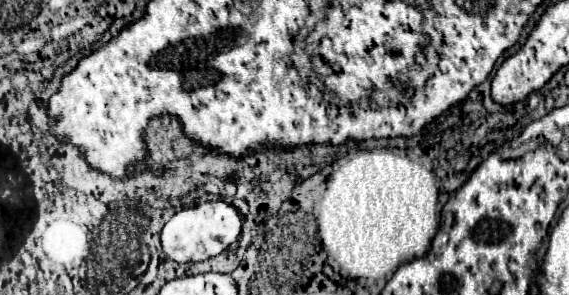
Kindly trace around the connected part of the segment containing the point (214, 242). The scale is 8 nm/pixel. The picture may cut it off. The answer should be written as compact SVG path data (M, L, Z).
M206 201L194 207L176 211L170 217L170 221L160 231L162 251L176 263L204 261L228 249L242 233L242 225L244 225L244 215L234 205L226 201Z

